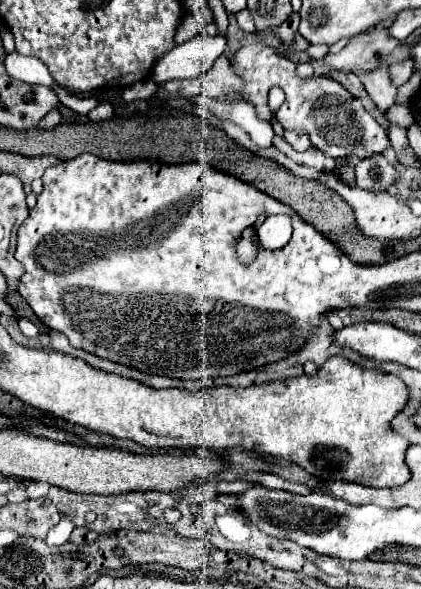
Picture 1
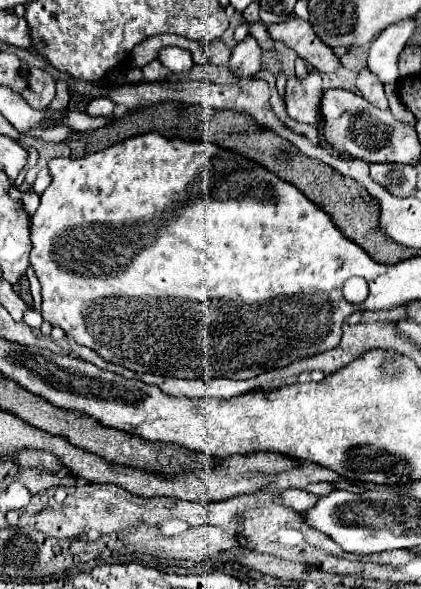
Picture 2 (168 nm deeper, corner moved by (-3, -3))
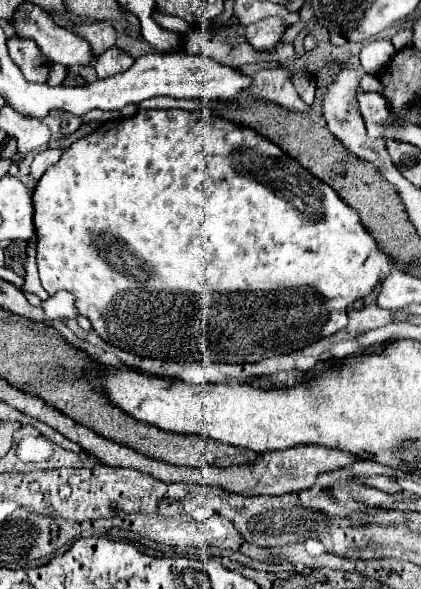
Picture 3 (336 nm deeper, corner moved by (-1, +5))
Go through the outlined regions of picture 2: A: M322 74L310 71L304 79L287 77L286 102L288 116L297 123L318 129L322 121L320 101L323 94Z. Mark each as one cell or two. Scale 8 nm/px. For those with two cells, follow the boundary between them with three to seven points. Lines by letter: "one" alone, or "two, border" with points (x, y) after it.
A: one

